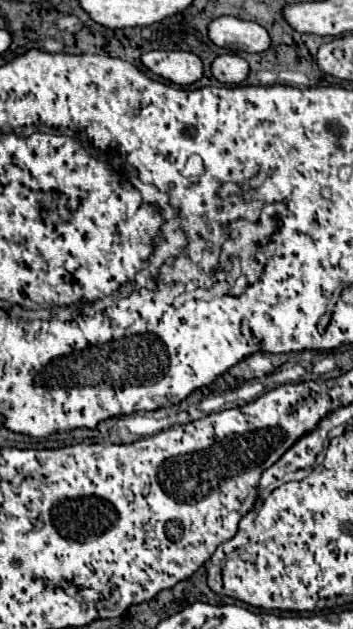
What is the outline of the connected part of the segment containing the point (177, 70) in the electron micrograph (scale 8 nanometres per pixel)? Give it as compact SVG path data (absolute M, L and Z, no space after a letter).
M147 51L141 55L141 63L151 73L181 87L191 85L203 77L201 59L185 51Z

